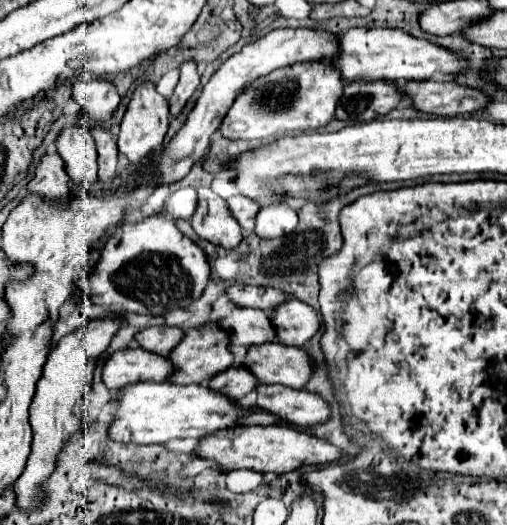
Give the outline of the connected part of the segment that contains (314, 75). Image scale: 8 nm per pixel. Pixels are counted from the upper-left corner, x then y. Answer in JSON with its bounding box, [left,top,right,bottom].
[220,63,342,139]

